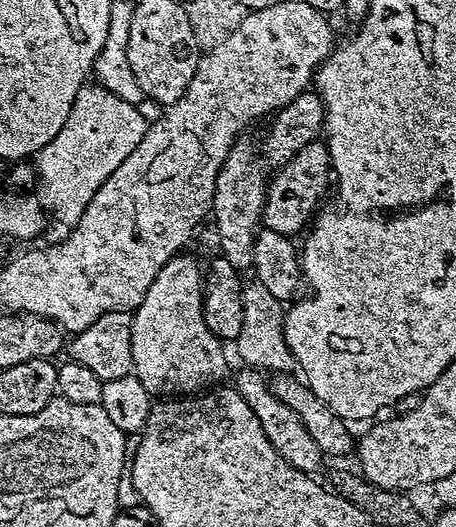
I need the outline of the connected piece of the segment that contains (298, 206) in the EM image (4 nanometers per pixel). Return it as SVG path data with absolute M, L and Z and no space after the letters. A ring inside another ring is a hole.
M326 140L305 143L305 147L297 151L297 155L290 157L284 165L278 166L274 173L267 184L261 225L269 231L277 231L281 235L294 238L295 233L302 234L308 228L324 200L322 197L327 193L327 180L330 182L333 177Z

